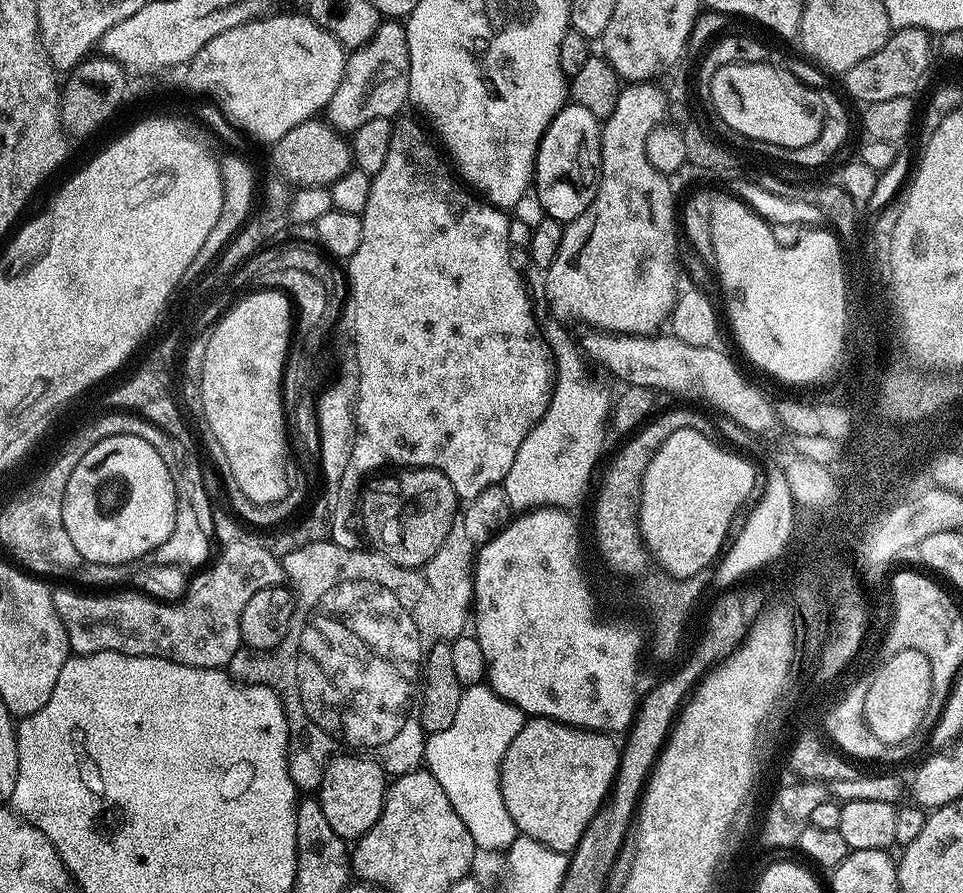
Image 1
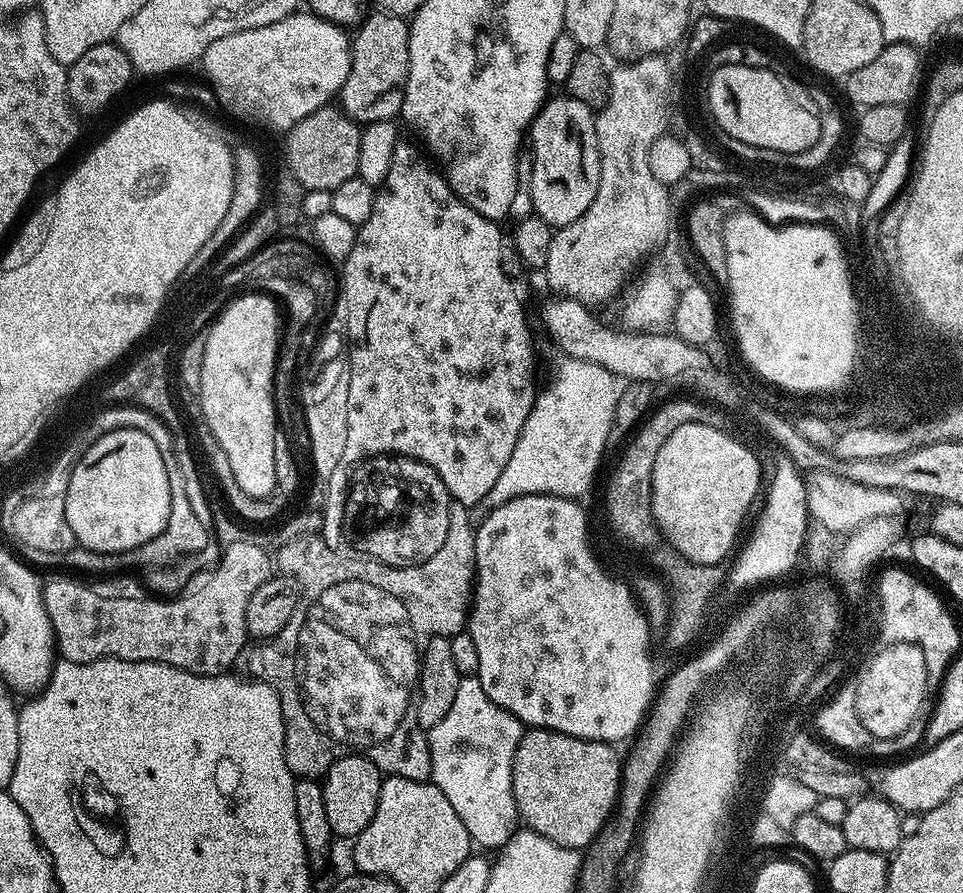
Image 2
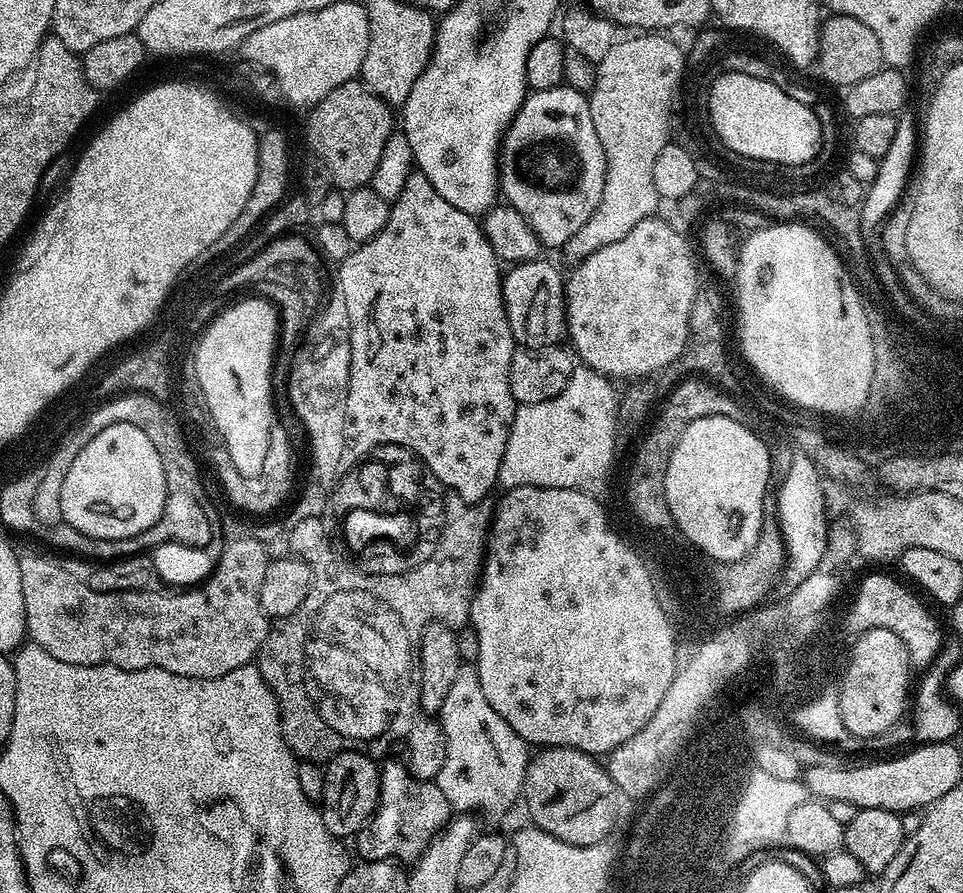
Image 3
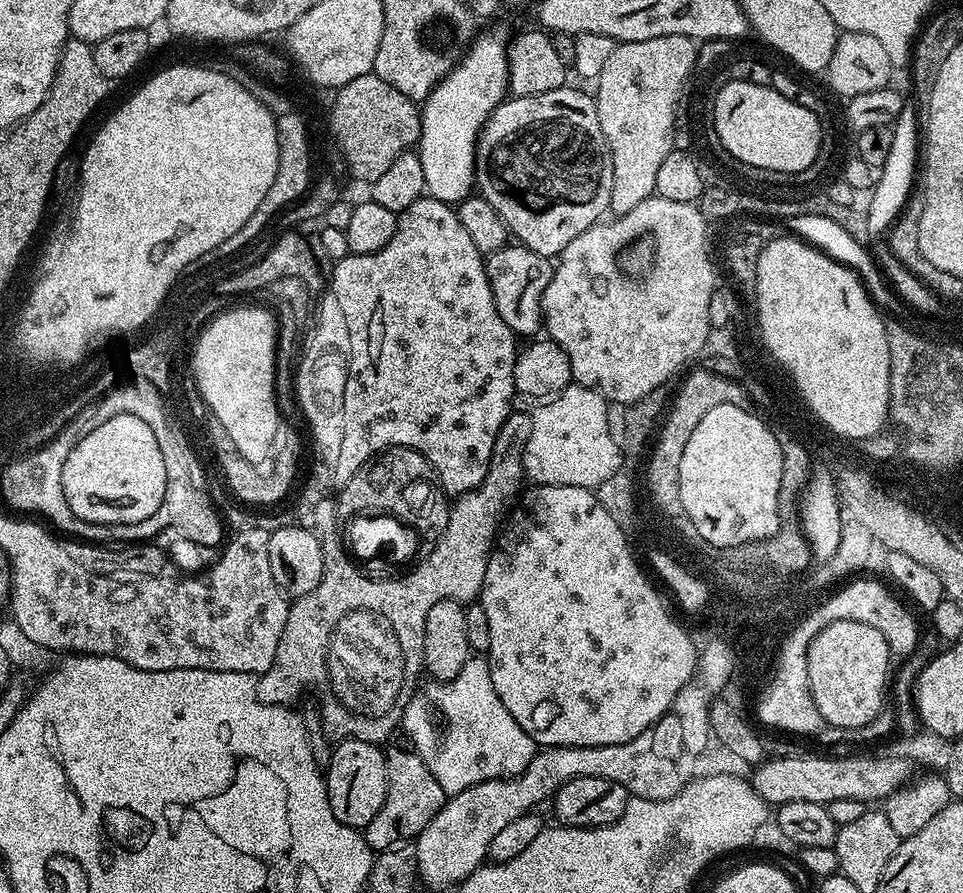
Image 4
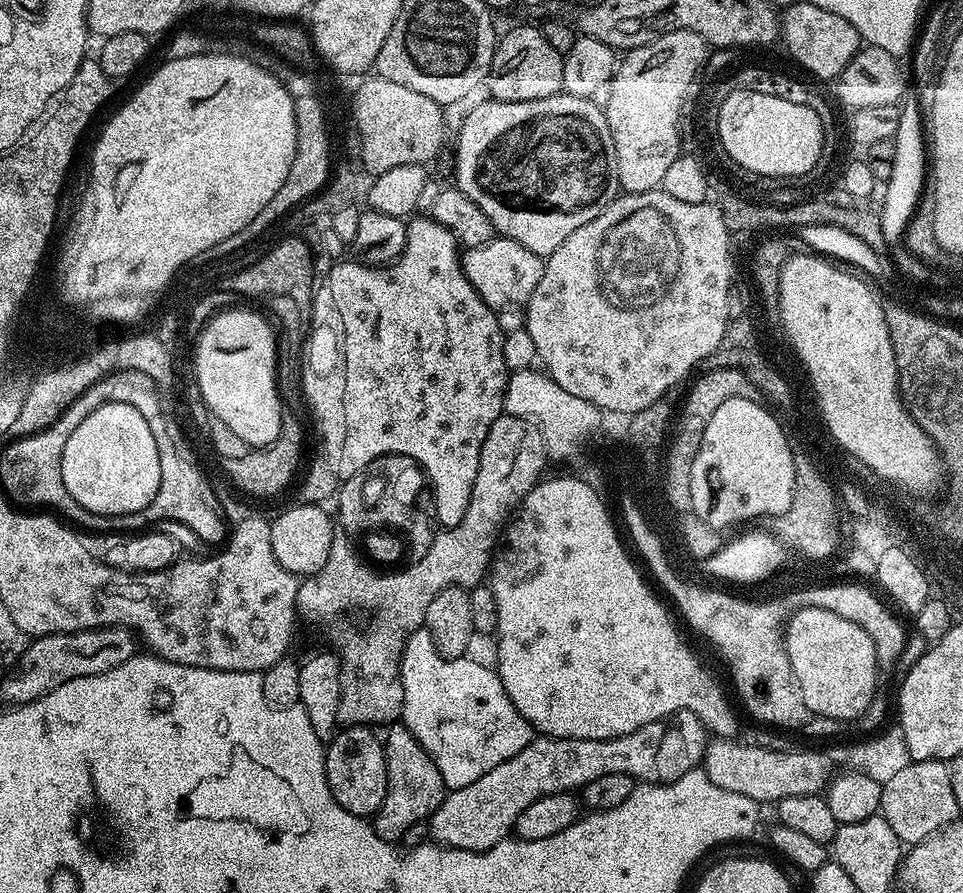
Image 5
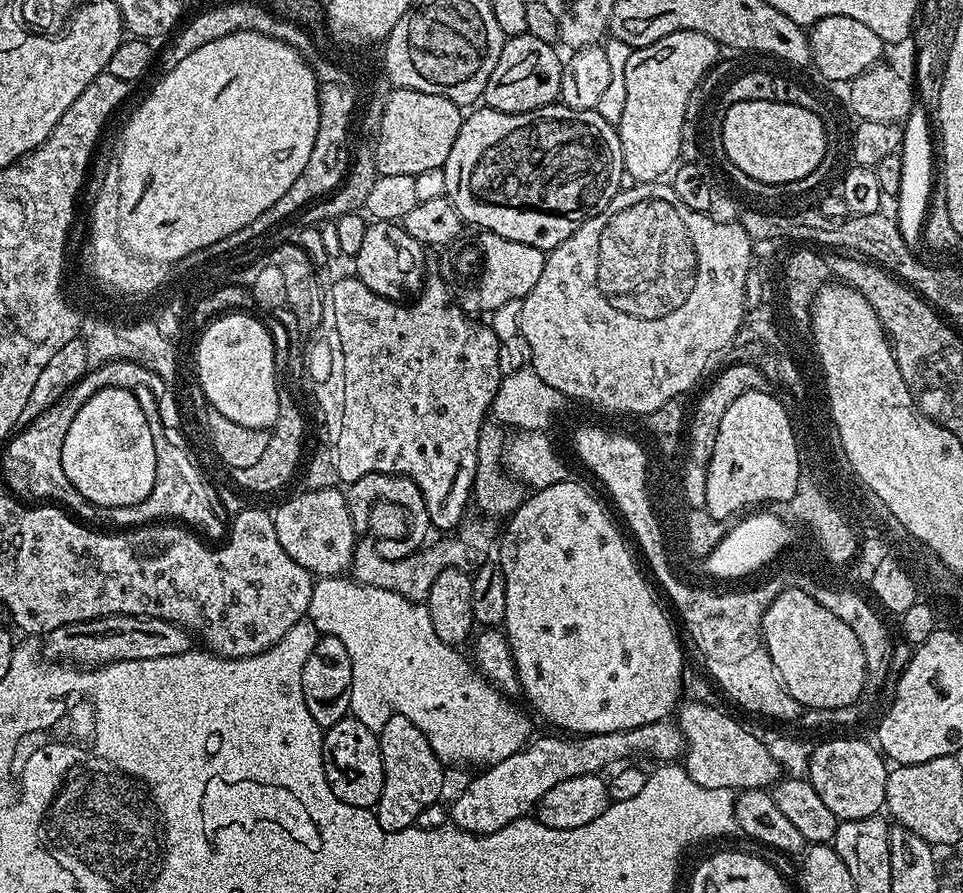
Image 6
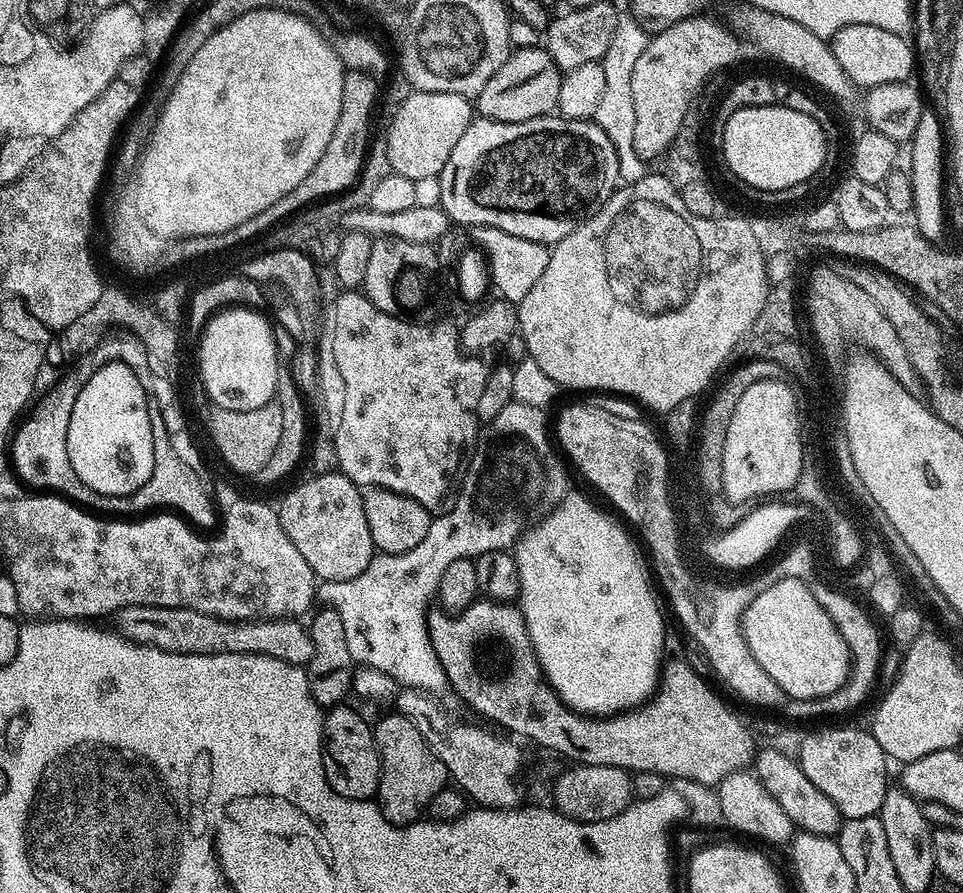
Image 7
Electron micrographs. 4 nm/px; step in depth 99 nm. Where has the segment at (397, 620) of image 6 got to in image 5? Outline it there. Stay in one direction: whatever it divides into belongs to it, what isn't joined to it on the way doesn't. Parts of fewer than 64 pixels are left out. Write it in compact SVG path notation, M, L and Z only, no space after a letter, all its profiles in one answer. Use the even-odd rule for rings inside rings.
M427 630L413 632L404 644L404 653L400 655L400 677L404 691L404 708L402 723L414 734L414 738L434 758L434 766L438 766L438 774L442 774L445 789L470 786L470 782L478 782L482 774L490 774L494 766L502 766L514 754L518 754L534 739L532 724L510 702L506 690L500 681L495 667L479 664L468 656L460 656L456 660L445 660L438 654L434 642Z

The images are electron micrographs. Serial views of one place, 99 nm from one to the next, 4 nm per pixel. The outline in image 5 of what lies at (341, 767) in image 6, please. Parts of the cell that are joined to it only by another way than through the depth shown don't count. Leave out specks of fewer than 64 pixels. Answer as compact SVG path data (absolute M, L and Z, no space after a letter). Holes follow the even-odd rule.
M368 726L341 727L335 733L324 753L324 769L330 790L338 802L350 814L365 818L375 817L386 798L388 775L381 737L376 737Z

